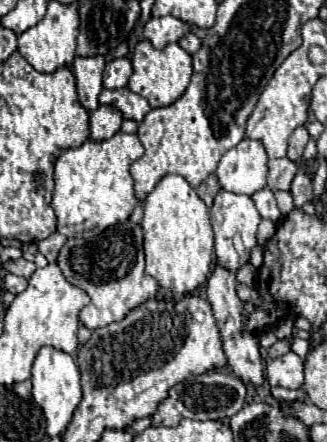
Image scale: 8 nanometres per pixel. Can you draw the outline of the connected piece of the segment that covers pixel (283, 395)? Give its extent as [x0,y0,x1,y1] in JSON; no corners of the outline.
[270,387,305,401]

